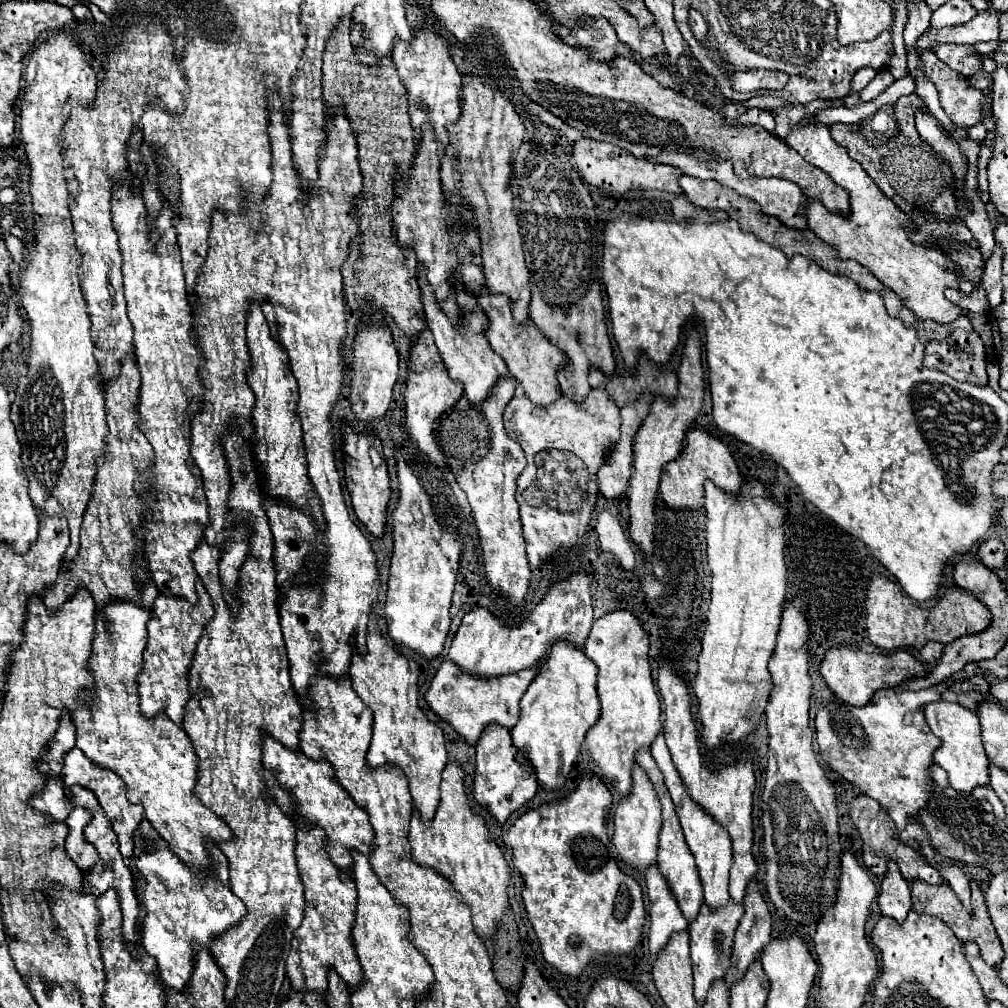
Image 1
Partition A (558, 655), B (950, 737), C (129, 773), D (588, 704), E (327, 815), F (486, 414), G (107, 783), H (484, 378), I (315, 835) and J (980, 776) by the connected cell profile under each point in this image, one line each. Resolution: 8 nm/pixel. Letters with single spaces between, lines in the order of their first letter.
A D
B J
C
E
F
G
H
I

